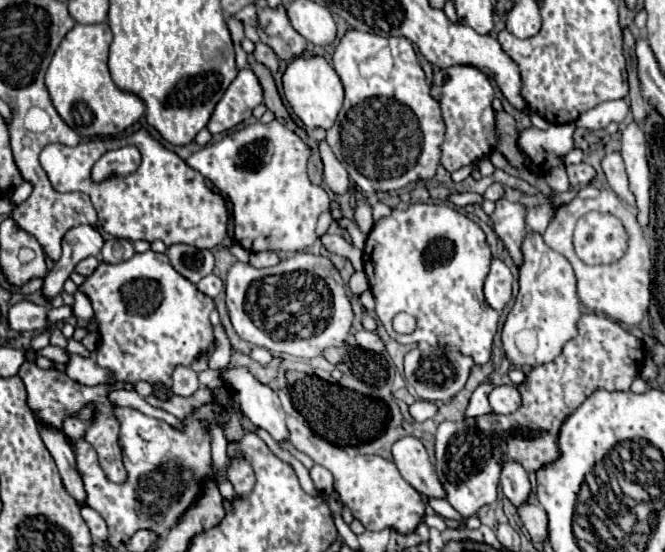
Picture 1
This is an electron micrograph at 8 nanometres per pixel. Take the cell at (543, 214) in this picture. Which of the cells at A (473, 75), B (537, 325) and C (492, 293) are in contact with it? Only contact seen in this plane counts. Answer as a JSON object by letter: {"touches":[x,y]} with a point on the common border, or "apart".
{"A":"apart","B":{"touches":[535,232]},"C":"apart"}

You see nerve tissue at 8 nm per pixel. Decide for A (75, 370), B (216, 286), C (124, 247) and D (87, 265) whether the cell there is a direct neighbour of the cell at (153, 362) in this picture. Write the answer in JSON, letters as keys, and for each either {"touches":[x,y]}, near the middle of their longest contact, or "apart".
{"A":{"touches":[103,368]},"B":{"touches":[204,293]},"C":{"touches":[117,263]},"D":{"touches":[95,269]}}

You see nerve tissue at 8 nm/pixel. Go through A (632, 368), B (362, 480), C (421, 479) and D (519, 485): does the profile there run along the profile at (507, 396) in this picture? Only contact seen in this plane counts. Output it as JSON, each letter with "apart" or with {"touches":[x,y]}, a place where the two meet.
{"A":{"touches":[515,409]},"B":"apart","C":"apart","D":"apart"}

